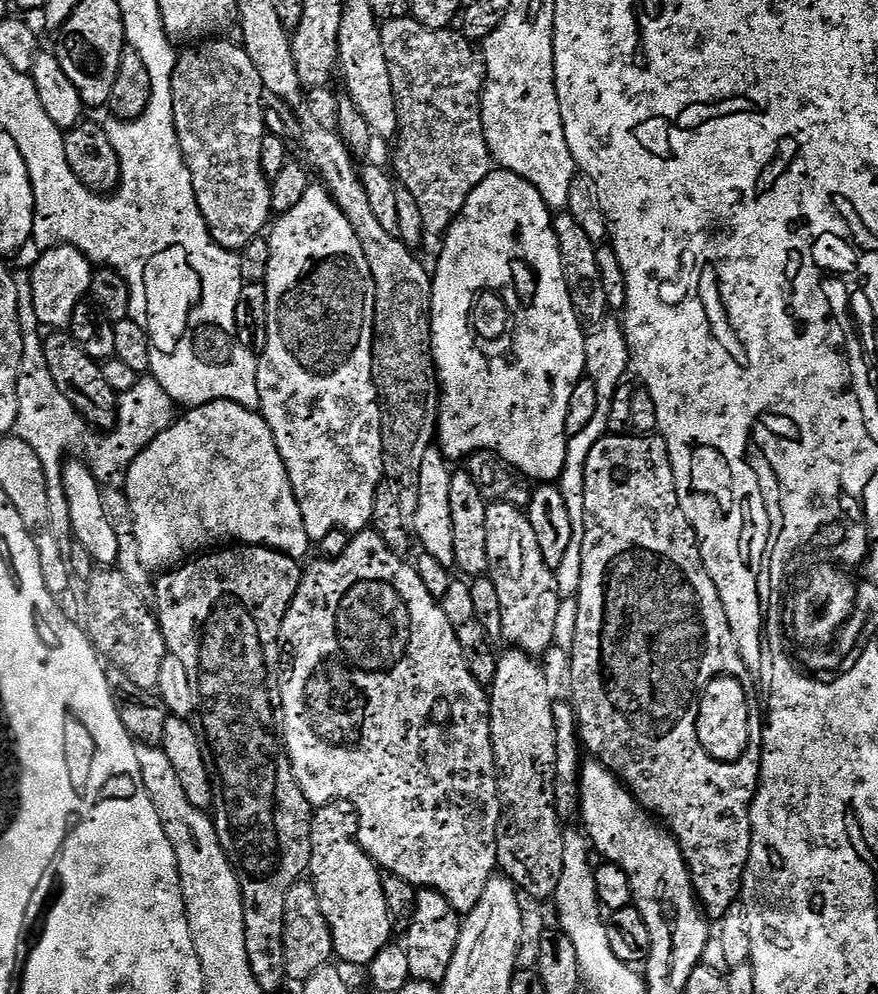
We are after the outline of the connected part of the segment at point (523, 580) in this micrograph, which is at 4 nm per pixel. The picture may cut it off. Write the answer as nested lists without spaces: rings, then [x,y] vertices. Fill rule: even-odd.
[[[488,504],[486,510],[486,554],[488,555],[488,571],[486,576],[492,580],[498,590],[502,622],[499,631],[509,640],[513,649],[527,652],[533,658],[540,658],[547,648],[551,649],[555,642],[554,626],[562,615],[562,597],[556,581],[555,571],[546,566],[546,558],[542,558],[542,549],[538,547],[538,537],[534,534],[534,526],[530,526],[527,511],[509,504]]]

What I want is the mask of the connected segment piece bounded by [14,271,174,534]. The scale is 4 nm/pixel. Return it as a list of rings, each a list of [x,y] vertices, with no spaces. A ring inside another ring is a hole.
[[[17,271],[15,277],[24,349],[22,366],[18,374],[18,418],[14,432],[26,442],[30,442],[30,446],[34,446],[34,454],[38,454],[38,459],[42,461],[42,470],[46,470],[46,490],[50,494],[50,526],[57,534],[64,534],[64,532],[68,534],[72,531],[70,506],[66,502],[66,490],[62,486],[66,457],[69,454],[79,453],[97,478],[116,476],[119,472],[120,475],[127,473],[128,467],[132,465],[134,458],[138,458],[141,450],[174,423],[174,415],[172,416],[174,405],[170,394],[158,381],[151,378],[137,379],[136,385],[130,390],[119,393],[116,427],[107,433],[108,440],[99,440],[96,437],[99,435],[90,430],[88,421],[72,405],[66,393],[58,390],[46,366],[42,325],[38,314],[34,314],[31,275],[27,271]]]

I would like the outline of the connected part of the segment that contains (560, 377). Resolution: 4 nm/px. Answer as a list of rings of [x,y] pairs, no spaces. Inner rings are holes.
[[[494,170],[473,190],[470,198],[466,198],[466,206],[462,206],[456,221],[448,228],[442,240],[444,249],[432,276],[432,353],[436,359],[436,372],[440,375],[438,447],[450,462],[463,461],[473,452],[496,452],[532,482],[559,481],[568,453],[566,414],[570,410],[570,394],[574,394],[574,386],[586,376],[586,328],[574,310],[574,302],[570,302],[568,280],[564,276],[558,238],[552,229],[552,217],[548,203],[533,184],[513,172]]]

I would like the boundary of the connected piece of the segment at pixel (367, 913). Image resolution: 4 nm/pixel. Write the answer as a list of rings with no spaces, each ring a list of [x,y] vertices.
[[[349,800],[319,805],[311,822],[311,866],[308,874],[330,926],[333,953],[348,964],[367,967],[391,943],[392,918],[382,872],[357,839],[360,819]]]

